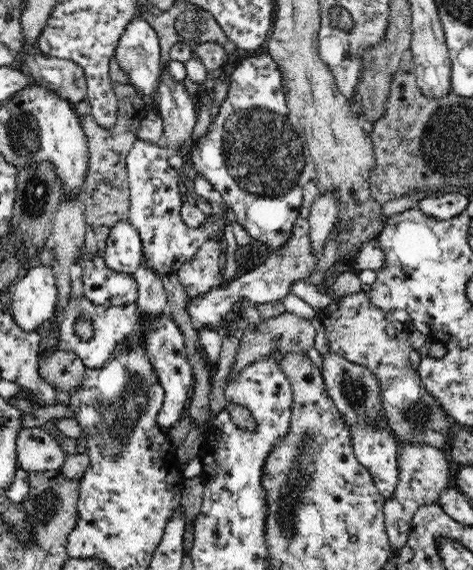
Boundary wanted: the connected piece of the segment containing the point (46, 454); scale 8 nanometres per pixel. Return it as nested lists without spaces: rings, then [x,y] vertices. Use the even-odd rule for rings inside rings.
[[[22,428],[16,439],[17,462],[25,471],[60,471],[67,454],[50,432],[41,428]]]

